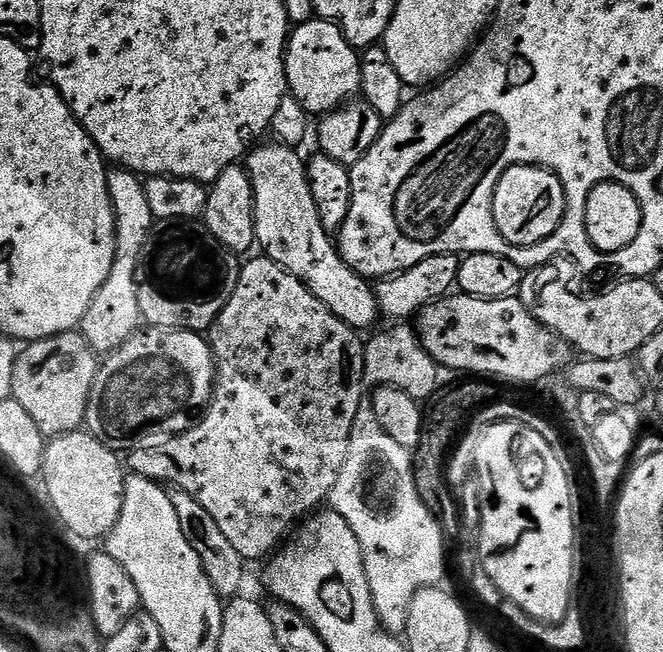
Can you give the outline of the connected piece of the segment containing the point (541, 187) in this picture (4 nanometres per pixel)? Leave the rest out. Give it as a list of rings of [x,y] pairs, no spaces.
[[[516,164],[507,168],[495,187],[494,210],[495,225],[506,242],[511,245],[529,248],[545,238],[552,236],[565,216],[567,200],[564,184],[556,173],[536,165]]]

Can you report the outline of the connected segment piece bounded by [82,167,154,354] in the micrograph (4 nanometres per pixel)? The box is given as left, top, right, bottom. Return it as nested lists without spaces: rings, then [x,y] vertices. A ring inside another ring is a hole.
[[[113,167],[108,173],[108,189],[116,219],[116,257],[110,268],[110,278],[102,282],[102,290],[94,294],[90,310],[86,310],[82,334],[86,342],[98,354],[112,352],[138,331],[142,324],[138,306],[138,270],[142,250],[152,237],[154,217],[150,210],[150,198],[146,198],[145,181],[127,168]]]

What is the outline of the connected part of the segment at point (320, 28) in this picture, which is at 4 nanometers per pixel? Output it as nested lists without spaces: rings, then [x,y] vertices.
[[[314,18],[305,24],[297,24],[291,29],[288,49],[284,55],[289,93],[294,98],[298,98],[298,102],[302,102],[302,106],[310,114],[316,114],[316,112],[327,114],[336,111],[337,108],[343,108],[360,91],[362,82],[360,58],[361,53],[344,37],[344,31],[336,24],[331,24],[329,20]]]

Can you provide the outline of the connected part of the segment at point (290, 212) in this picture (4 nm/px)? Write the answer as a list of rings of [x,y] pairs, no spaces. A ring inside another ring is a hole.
[[[271,143],[253,147],[246,157],[246,167],[255,192],[256,244],[264,247],[261,249],[271,260],[278,262],[278,266],[297,276],[335,316],[342,318],[342,322],[357,330],[374,327],[376,319],[381,319],[382,316],[376,300],[375,287],[363,276],[350,270],[350,266],[346,266],[346,262],[340,257],[339,247],[322,226],[322,218],[318,218],[318,206],[314,206],[314,194],[310,194],[305,157],[300,157],[301,153],[297,149],[290,148],[286,144]]]

